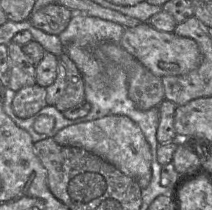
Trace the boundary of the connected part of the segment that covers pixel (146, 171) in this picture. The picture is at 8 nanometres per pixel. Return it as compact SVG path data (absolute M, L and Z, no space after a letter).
M109 115L66 126L58 131L53 139L60 145L78 147L102 158L125 175L132 177L141 189L150 184L152 178L150 145L140 127L127 116Z

